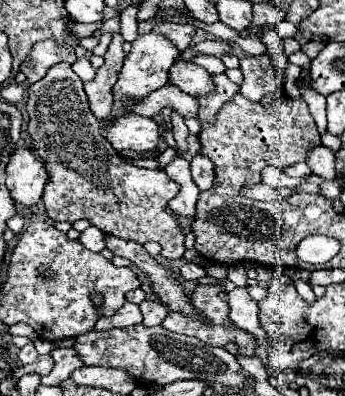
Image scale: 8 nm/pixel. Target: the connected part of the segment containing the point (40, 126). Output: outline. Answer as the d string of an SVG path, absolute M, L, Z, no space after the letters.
M68 62L52 66L42 80L28 88L26 108L30 116L28 134L32 138L32 152L44 162L44 170L48 174L42 202L46 206L46 214L54 222L76 222L80 218L86 218L106 234L134 240L138 244L146 244L150 240L158 242L164 250L164 258L168 260L182 258L186 250L182 226L164 212L168 200L176 196L178 184L170 180L164 170L146 170L130 164L110 146L110 142L106 142L98 118L88 106L88 98L82 90L82 80L74 74Z

